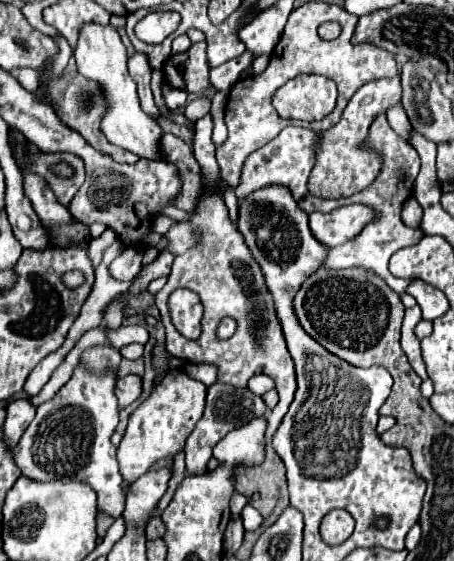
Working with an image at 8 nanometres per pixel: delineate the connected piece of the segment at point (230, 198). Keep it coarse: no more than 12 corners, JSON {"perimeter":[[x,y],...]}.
{"perimeter":[[227,184],[223,200],[229,208],[231,220],[237,220],[235,188]]}

